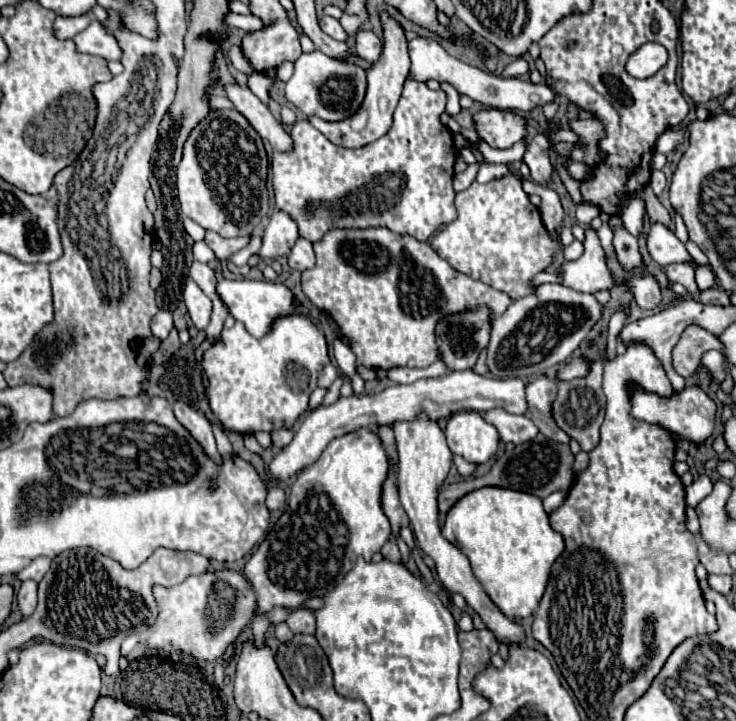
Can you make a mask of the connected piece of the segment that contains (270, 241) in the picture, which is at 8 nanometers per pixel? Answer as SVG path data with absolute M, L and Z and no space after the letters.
M275 210L269 218L269 224L263 230L263 244L259 250L261 260L277 260L285 258L287 252L291 252L291 244L299 238L297 234L297 222L291 218L291 214Z

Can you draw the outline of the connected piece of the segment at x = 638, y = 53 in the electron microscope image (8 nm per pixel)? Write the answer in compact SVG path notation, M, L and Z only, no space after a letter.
M649 42L649 44L643 44L641 48L637 48L629 56L625 70L633 78L649 78L659 68L663 68L665 62L667 62L667 50L661 44Z

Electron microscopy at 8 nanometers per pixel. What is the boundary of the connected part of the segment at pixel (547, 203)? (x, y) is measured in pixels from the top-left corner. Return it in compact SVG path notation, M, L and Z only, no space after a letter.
M523 180L523 189L527 194L538 194L543 200L543 209L539 210L546 230L559 232L564 211L557 193L548 186L538 185L531 180Z

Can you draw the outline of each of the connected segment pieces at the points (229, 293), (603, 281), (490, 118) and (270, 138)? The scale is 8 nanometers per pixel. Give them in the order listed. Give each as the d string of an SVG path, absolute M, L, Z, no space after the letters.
M219 280L217 282L217 296L221 302L227 306L229 316L233 316L237 322L241 322L249 334L255 338L265 336L273 324L275 318L285 316L285 314L295 314L293 306L293 294L285 284L269 282L269 280Z
M595 230L585 232L585 252L579 260L565 262L557 274L563 278L561 284L569 286L579 292L599 292L599 290L611 290L617 280L611 274L607 262L605 262L605 252L601 248L599 236Z
M491 108L475 114L473 120L477 134L483 136L483 140L493 148L511 148L515 142L527 136L525 120L521 116L515 116L513 112L499 112Z
M227 84L225 86L227 98L235 104L235 110L239 110L251 126L259 132L263 140L271 144L275 152L291 152L293 150L293 140L285 132L285 128L271 116L269 108L247 88L239 84Z

